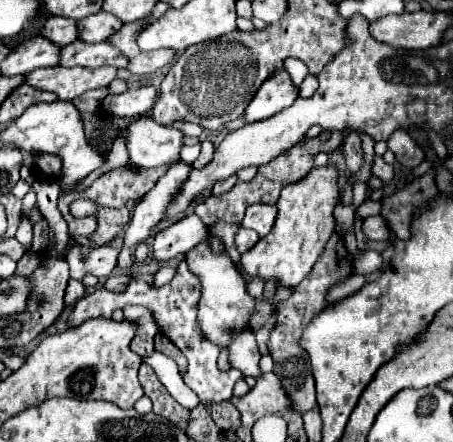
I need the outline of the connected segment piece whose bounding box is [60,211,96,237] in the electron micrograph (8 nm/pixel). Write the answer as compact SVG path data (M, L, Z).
M60 211L62 217L68 223L68 233L70 237L88 237L94 229L96 229L96 219L94 217L84 217L84 219L76 219L72 217L68 211Z

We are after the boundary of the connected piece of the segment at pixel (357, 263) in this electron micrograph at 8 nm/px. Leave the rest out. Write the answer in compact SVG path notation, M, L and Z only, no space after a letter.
M364 251L362 257L354 259L354 273L368 275L368 273L378 271L380 265L382 265L382 257L378 251Z

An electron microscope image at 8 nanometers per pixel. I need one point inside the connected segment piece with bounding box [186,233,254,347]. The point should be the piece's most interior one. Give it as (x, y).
(225, 305)

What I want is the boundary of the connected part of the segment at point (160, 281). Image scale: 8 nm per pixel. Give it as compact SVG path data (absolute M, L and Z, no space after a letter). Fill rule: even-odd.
M162 265L162 267L158 269L158 273L154 275L154 285L156 285L156 287L162 287L162 285L170 283L172 277L174 277L174 273L176 273L176 267L172 267L172 265Z

